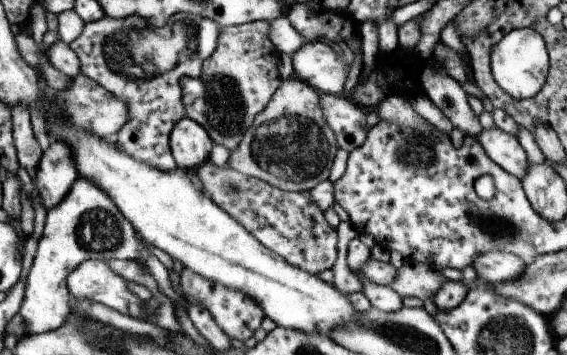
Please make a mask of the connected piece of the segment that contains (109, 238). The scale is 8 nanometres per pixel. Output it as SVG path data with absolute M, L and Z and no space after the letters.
M79 177L63 202L47 210L44 229L39 238L33 265L26 282L26 295L20 310L26 322L27 335L40 335L57 330L72 314L73 296L68 289L68 276L89 259L110 261L123 259L145 262L158 282L158 288L172 302L178 297L165 264L158 260L135 236L136 228L117 203L95 181Z

